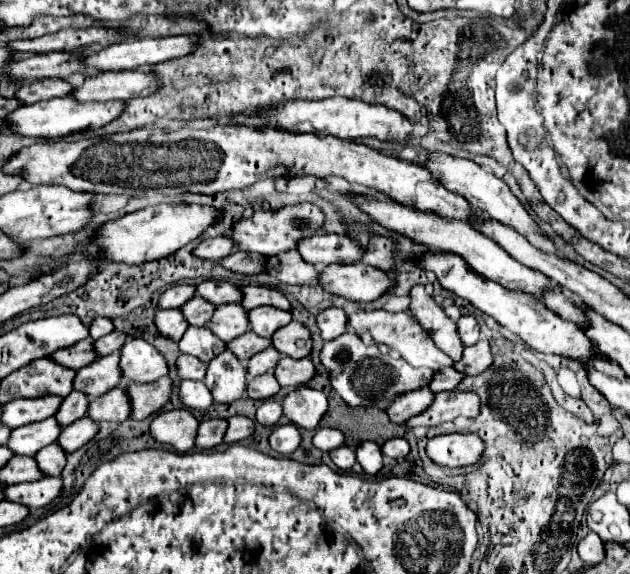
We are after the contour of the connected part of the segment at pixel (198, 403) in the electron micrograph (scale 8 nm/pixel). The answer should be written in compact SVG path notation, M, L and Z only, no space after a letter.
M195 380L181 382L179 398L187 408L197 408L197 410L207 410L213 404L209 388L203 382L195 382Z

